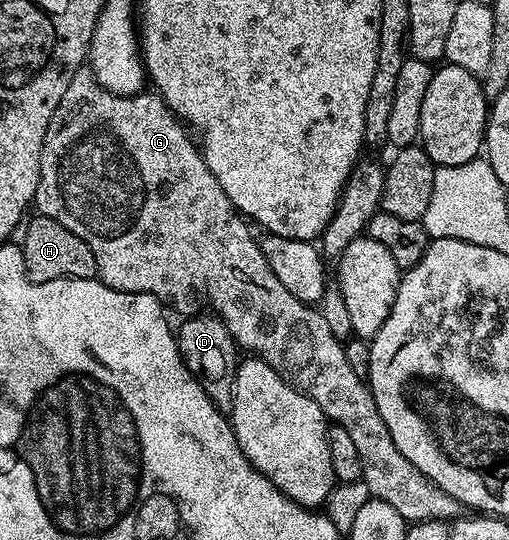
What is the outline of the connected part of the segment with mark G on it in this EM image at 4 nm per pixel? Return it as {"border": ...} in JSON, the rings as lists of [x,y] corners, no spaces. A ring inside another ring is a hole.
{"border":[[[89,69],[77,70],[68,84],[68,89],[64,92],[64,97],[60,100],[60,108],[56,108],[56,112],[48,124],[48,132],[44,136],[42,155],[40,156],[40,184],[36,188],[36,196],[33,200],[36,210],[38,206],[37,213],[41,217],[51,218],[64,224],[64,228],[68,228],[68,232],[76,232],[76,236],[80,236],[80,240],[84,240],[84,244],[88,244],[88,248],[92,248],[92,256],[96,256],[96,264],[98,265],[97,279],[108,288],[116,288],[120,292],[132,292],[133,294],[150,294],[158,299],[163,307],[175,306],[178,310],[187,309],[186,311],[191,309],[189,306],[197,298],[207,298],[214,305],[211,306],[213,313],[221,318],[223,324],[228,328],[228,332],[243,351],[264,359],[269,366],[276,368],[278,375],[286,382],[292,383],[302,394],[307,394],[333,425],[348,428],[348,436],[352,436],[352,441],[356,443],[356,449],[360,452],[362,481],[366,482],[373,497],[380,499],[384,504],[392,504],[392,508],[396,508],[396,512],[400,512],[400,516],[406,519],[407,523],[463,517],[464,507],[461,503],[450,496],[448,492],[442,491],[432,480],[428,480],[428,476],[421,474],[412,463],[404,460],[404,452],[400,452],[400,448],[396,448],[396,440],[392,440],[392,432],[388,432],[388,424],[384,424],[384,420],[380,416],[380,408],[376,408],[376,400],[372,396],[369,385],[360,376],[356,376],[356,372],[352,372],[352,364],[348,364],[344,342],[332,334],[327,321],[324,320],[324,316],[318,308],[315,308],[311,303],[296,300],[296,296],[292,296],[292,292],[288,292],[288,288],[284,288],[284,284],[280,284],[276,272],[272,272],[272,268],[264,256],[259,239],[257,237],[254,239],[254,234],[250,231],[252,229],[251,223],[238,213],[232,200],[228,200],[228,196],[224,196],[224,188],[220,188],[220,180],[216,180],[216,176],[212,176],[208,164],[202,159],[201,149],[196,145],[195,139],[193,137],[190,139],[186,135],[188,133],[187,127],[183,125],[177,114],[172,113],[161,96],[154,92],[146,93],[113,94],[94,79]]]}

